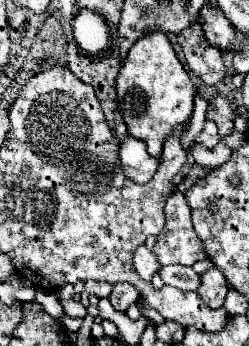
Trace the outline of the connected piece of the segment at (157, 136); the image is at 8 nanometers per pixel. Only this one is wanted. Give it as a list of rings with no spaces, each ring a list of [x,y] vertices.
[[[156,31],[138,39],[128,51],[128,57],[116,79],[116,93],[128,135],[146,141],[148,153],[152,157],[160,157],[162,145],[166,141],[166,135],[172,133],[172,127],[180,127],[190,119],[196,85],[178,61],[166,33]]]

